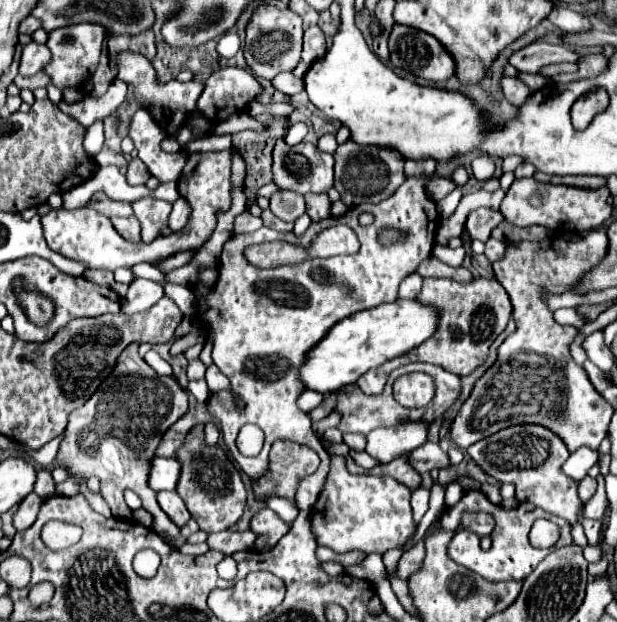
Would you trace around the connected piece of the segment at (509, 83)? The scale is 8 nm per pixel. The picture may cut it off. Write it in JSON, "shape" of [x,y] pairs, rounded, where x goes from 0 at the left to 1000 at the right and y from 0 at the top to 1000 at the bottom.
{"shape":[[[814,125],[814,151],[820,154],[820,161],[827,167],[833,167],[836,174],[846,170],[846,164],[853,164],[853,154],[862,151],[862,145],[843,129],[843,125]]]}

